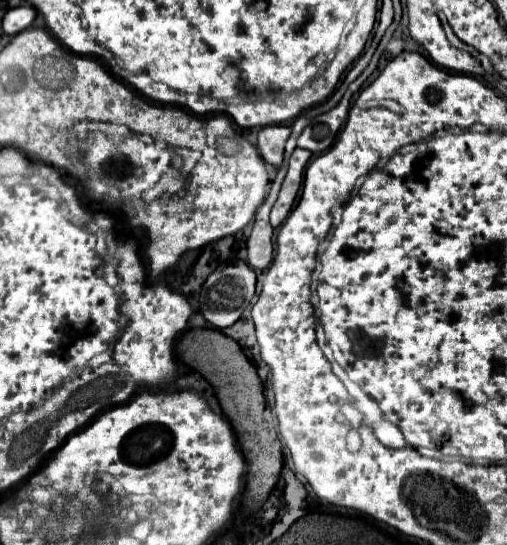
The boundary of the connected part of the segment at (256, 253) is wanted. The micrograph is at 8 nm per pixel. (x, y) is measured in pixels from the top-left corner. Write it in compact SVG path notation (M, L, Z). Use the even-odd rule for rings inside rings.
M282 171L278 173L278 177L272 183L272 189L268 193L268 197L264 199L264 203L260 205L258 213L256 213L256 221L254 221L254 229L252 235L248 239L248 265L252 269L266 269L272 261L272 225L268 223L268 213L278 197L278 187L282 181Z

